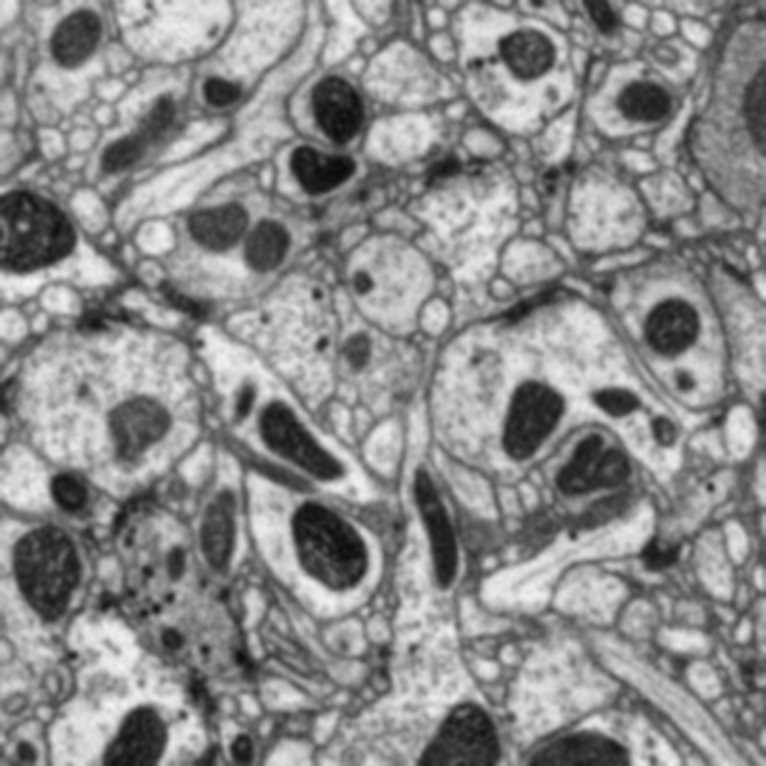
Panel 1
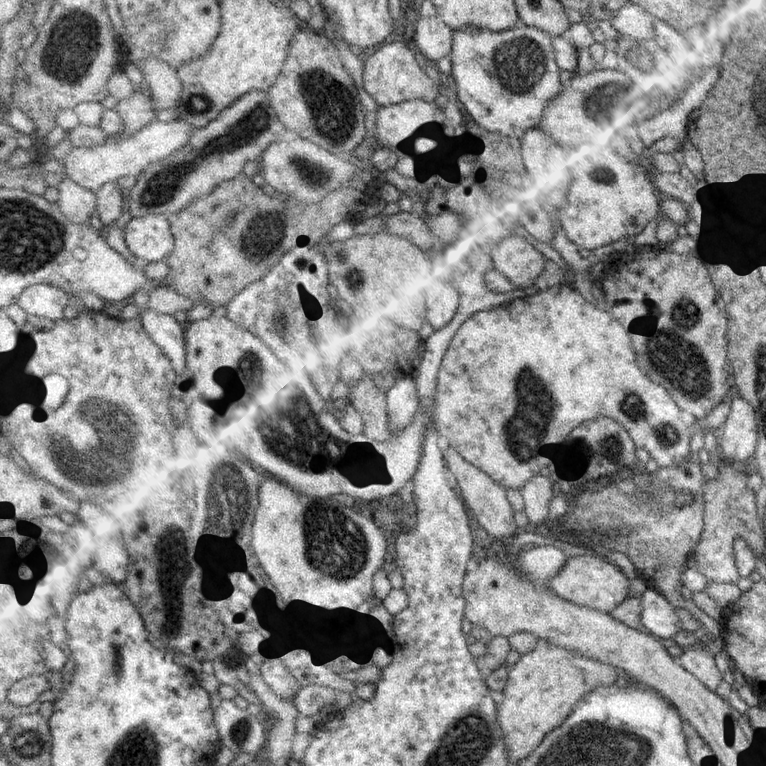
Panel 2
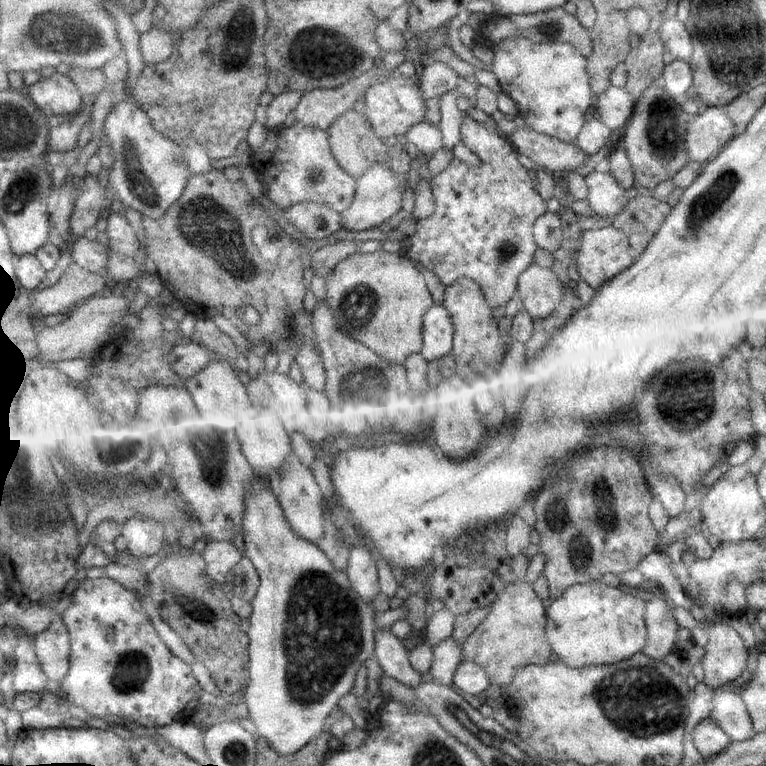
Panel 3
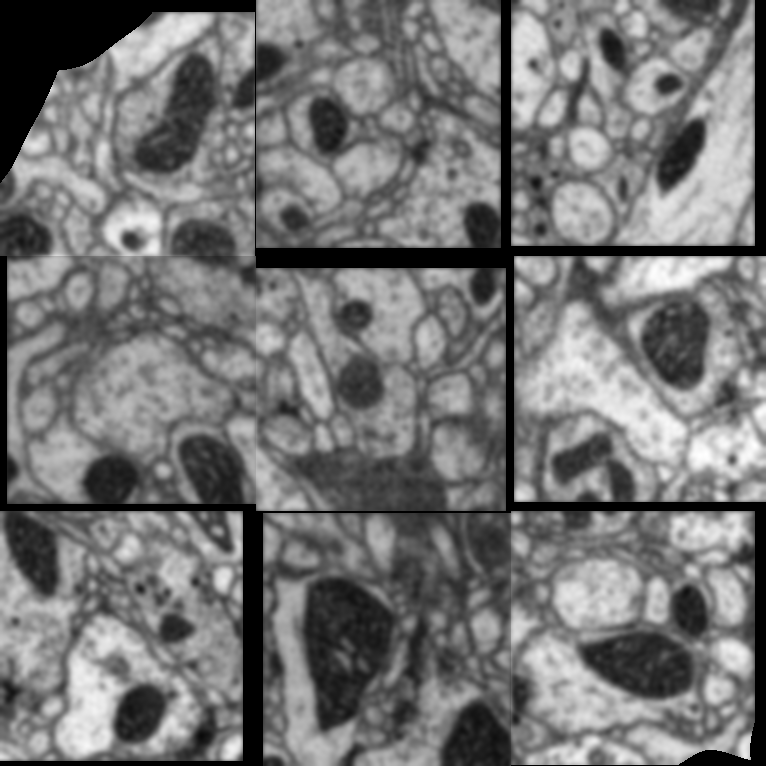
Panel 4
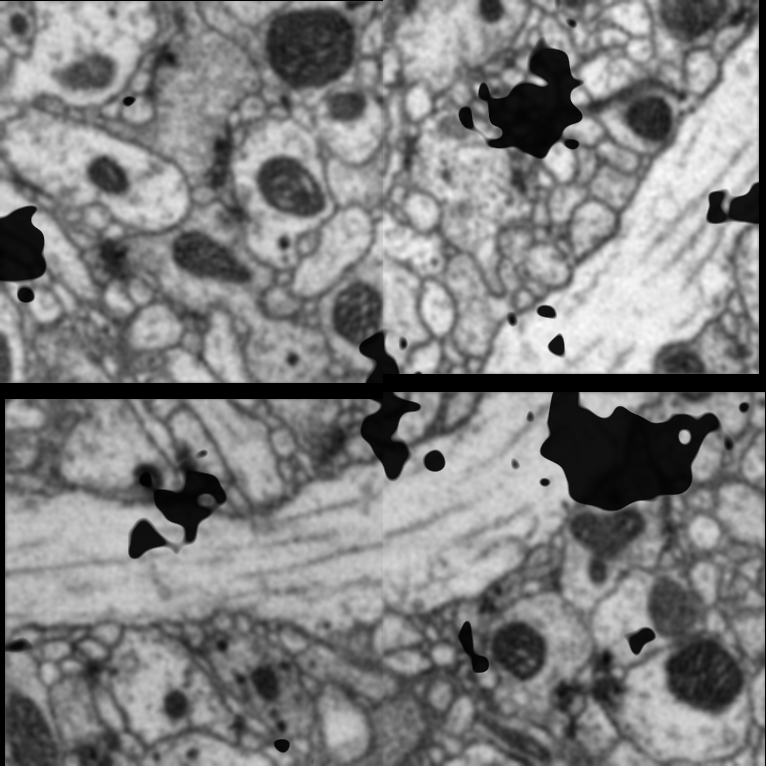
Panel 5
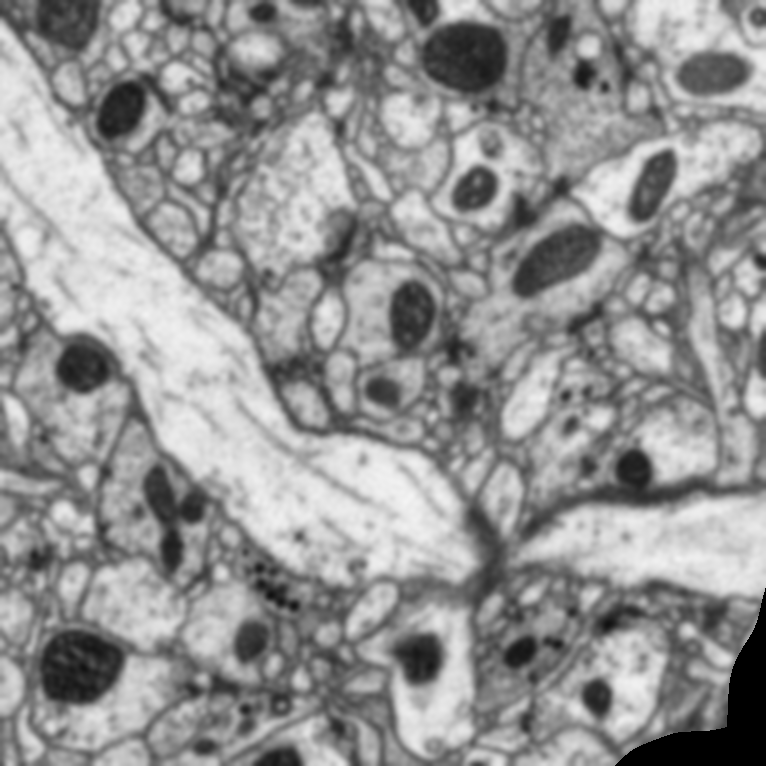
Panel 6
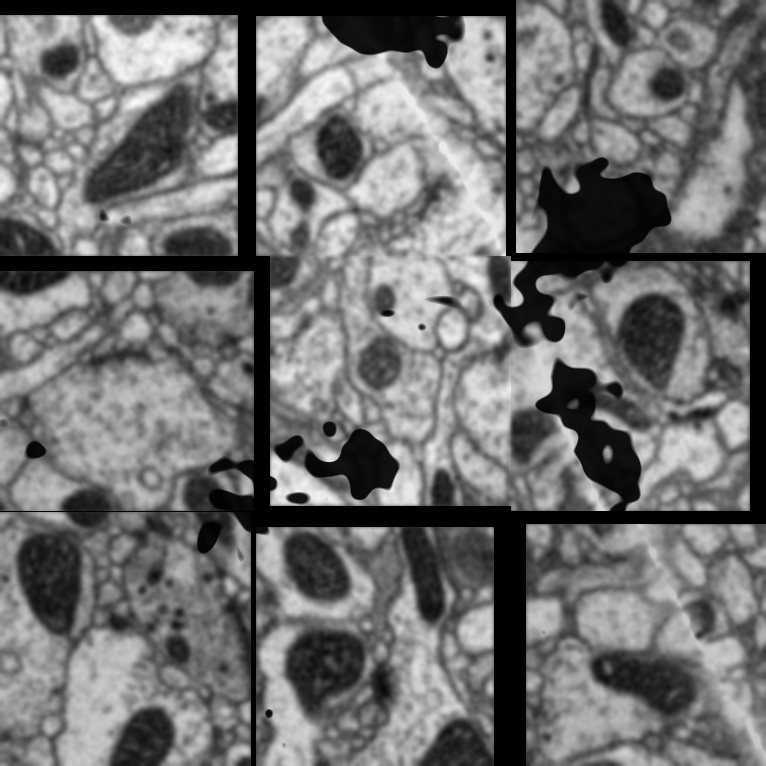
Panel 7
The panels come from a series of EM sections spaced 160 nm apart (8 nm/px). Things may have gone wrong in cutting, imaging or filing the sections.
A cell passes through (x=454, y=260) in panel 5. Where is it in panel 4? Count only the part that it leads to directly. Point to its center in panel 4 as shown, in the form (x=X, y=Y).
(x=452, y=310)

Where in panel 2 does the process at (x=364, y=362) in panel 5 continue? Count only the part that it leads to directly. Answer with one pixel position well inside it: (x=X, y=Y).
(x=385, y=280)

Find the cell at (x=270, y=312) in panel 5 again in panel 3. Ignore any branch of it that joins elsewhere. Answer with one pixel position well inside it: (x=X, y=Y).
(x=324, y=261)

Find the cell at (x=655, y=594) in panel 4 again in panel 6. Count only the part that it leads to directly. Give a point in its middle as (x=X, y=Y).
(x=75, y=575)

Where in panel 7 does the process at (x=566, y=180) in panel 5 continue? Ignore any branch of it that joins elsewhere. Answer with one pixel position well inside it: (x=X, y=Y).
(x=613, y=142)

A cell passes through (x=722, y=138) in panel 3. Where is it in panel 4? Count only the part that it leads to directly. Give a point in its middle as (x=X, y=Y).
(x=654, y=86)

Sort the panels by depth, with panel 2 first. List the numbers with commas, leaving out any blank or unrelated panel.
2, 1, 7, 4, 3, 6, 5

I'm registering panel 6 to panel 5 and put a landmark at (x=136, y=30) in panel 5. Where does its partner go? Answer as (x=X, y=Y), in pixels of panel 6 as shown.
(x=629, y=30)

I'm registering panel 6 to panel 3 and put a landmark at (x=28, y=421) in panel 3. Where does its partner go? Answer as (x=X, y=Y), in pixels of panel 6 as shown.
(x=721, y=463)

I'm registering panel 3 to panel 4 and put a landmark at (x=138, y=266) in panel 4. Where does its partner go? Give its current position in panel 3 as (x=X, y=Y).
(x=140, y=242)

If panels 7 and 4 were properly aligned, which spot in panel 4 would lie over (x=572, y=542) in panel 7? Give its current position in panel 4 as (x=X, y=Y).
(x=541, y=517)

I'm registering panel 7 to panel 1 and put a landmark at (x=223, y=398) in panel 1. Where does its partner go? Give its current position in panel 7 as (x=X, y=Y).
(x=227, y=423)

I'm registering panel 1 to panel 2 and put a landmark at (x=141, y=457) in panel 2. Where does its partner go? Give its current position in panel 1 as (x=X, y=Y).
(x=146, y=450)

